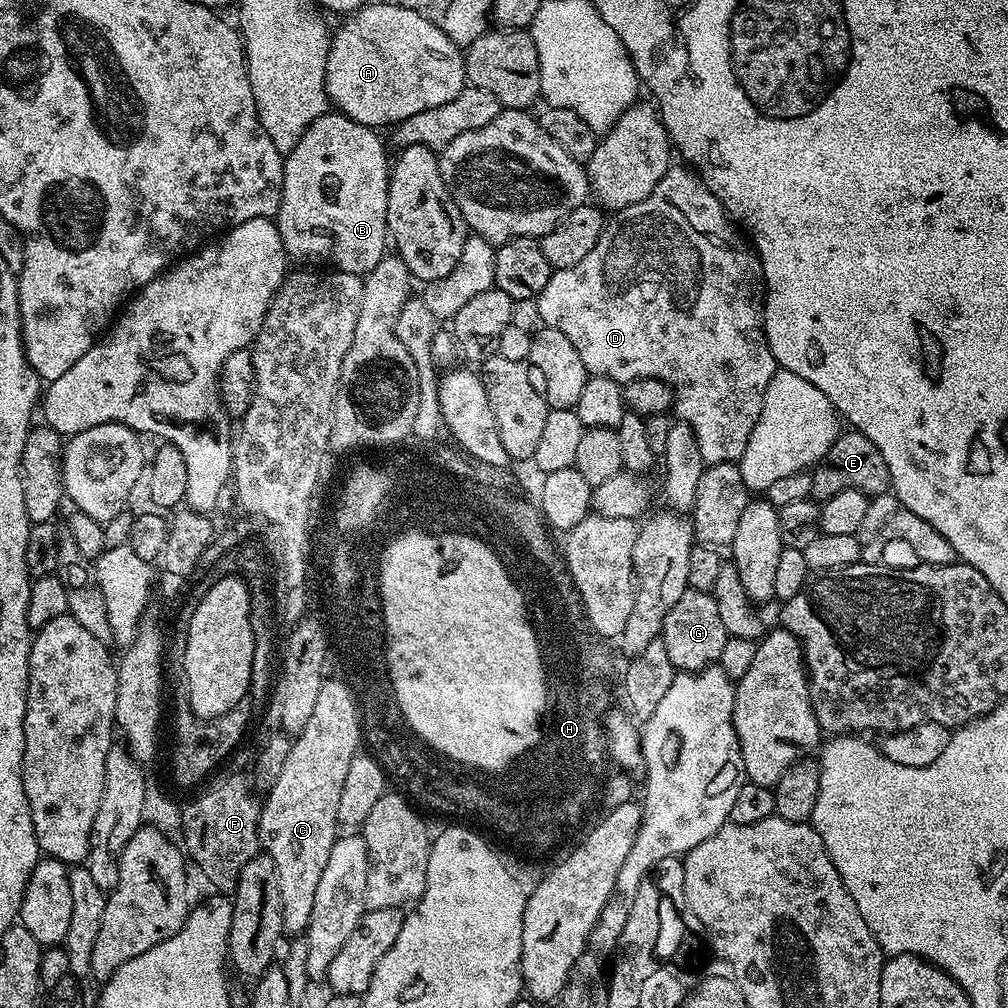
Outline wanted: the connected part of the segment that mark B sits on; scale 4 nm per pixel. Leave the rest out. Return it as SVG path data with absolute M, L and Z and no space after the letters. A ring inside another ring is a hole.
M329 110L309 126L298 146L284 156L282 202L274 219L278 234L282 234L282 246L293 261L305 260L308 266L327 266L363 278L385 256L387 248L384 247L390 244L386 222L390 156L388 160L380 136L377 129L354 122L339 111Z

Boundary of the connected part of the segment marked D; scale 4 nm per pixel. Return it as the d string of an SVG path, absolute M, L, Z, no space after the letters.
M669 167L662 182L658 182L658 186L654 186L654 190L646 198L642 198L642 202L623 208L605 223L598 242L594 242L594 250L590 250L590 254L586 254L586 258L582 258L578 266L555 269L550 282L546 282L546 290L542 290L542 294L536 297L534 307L547 327L562 330L562 334L570 338L589 376L605 376L618 381L621 385L634 378L658 378L669 384L672 387L675 419L681 424L688 424L690 430L694 430L694 438L698 438L698 450L702 450L705 465L735 464L742 458L750 442L750 434L762 414L766 386L774 373L778 371L774 354L770 354L770 346L764 337L764 293L766 291L764 271L756 272L760 257L758 255L755 260L752 260L752 257L757 254L755 251L748 256L752 248L749 248L747 252L744 252L746 248L740 248L740 243L745 240L745 237L738 231L737 225L725 212L715 194L705 186L704 181L691 167L676 167Z

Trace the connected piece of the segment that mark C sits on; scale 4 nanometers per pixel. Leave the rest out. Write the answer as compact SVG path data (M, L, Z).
M325 679L318 693L318 702L306 726L294 736L282 772L263 797L260 809L260 846L276 867L278 894L282 898L282 922L288 934L303 933L310 922L310 910L314 910L314 893L318 891L318 878L322 878L322 870L326 870L326 861L330 858L330 850L338 835L338 801L342 786L346 782L350 762L362 748L360 705L356 703L356 695L351 687L343 679L340 680Z

